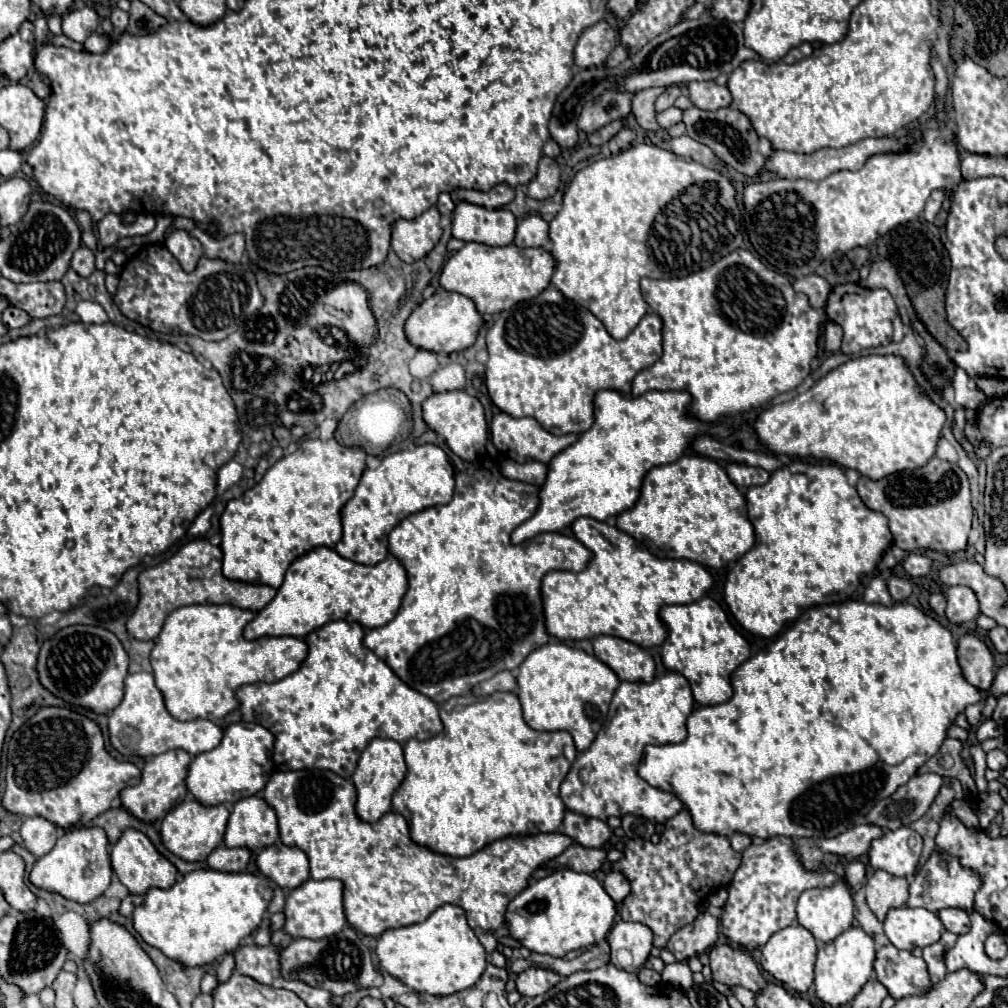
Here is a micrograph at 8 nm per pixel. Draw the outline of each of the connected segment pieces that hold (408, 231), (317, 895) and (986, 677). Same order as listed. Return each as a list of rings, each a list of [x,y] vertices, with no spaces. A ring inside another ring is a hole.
[[[431,206],[413,220],[399,218],[391,226],[391,248],[407,264],[431,252],[433,246],[439,242],[439,238],[441,226],[439,226],[439,210],[435,206]]]
[[[305,880],[299,888],[291,890],[285,900],[285,926],[283,930],[293,938],[311,938],[321,940],[325,936],[337,934],[345,924],[343,912],[343,884],[339,880]]]
[[[965,634],[957,644],[957,662],[969,684],[979,690],[989,690],[993,684],[993,656],[991,650],[973,634]]]

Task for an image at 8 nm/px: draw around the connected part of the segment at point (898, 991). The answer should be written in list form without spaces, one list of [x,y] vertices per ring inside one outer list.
[[[893,944],[877,950],[875,974],[877,980],[887,988],[889,996],[895,1000],[921,996],[933,986],[925,960],[913,956],[911,952],[897,950]]]

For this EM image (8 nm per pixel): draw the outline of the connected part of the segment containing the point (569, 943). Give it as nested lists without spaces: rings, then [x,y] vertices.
[[[555,870],[553,874],[529,884],[507,906],[505,928],[531,952],[563,958],[567,952],[587,948],[603,940],[615,920],[617,904],[591,874]]]

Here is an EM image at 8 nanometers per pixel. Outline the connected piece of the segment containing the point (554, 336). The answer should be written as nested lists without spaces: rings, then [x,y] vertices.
[[[549,284],[539,296],[519,302],[511,310],[499,314],[487,332],[487,348],[489,360],[485,366],[485,386],[493,404],[501,412],[513,418],[531,416],[553,434],[579,434],[591,428],[591,402],[596,392],[612,389],[629,394],[635,374],[653,366],[661,358],[661,320],[649,312],[625,340],[613,340],[589,310],[567,300],[553,284]]]

